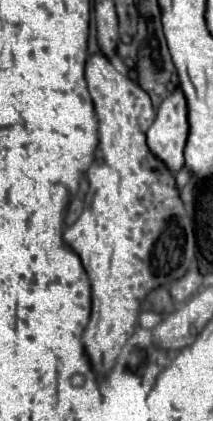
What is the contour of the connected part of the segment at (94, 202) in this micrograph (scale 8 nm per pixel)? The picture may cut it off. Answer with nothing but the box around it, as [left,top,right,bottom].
[63,54,195,378]

